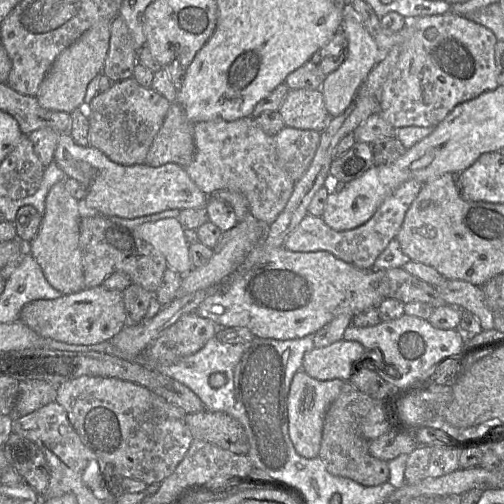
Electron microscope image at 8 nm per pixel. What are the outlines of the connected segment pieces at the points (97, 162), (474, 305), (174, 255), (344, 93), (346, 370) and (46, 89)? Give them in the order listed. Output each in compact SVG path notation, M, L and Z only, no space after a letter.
M59 133L58 145L54 153L55 162L65 173L66 177L80 182L85 190L85 200L88 207L98 210L102 214L133 219L172 209L204 208L209 196L203 193L190 179L185 168L175 163L167 163L159 167L143 164L124 166L111 161L103 152L88 145L80 146L74 142L70 133Z
M446 279L435 288L447 305L472 313L483 330L494 328L494 316L486 305L482 286L463 280Z
M177 218L144 223L136 228L136 233L161 252L168 267L178 274L184 276L193 269L185 228Z
M351 4L344 6L343 15L340 30L343 31L347 39L346 57L336 70L325 76L320 87L325 107L331 117L342 114L350 106L368 73L383 54Z
M339 340L329 346L313 348L303 358L302 370L317 380L349 381L353 369L370 358L357 341Z
M101 21L63 50L55 59L35 95L40 106L47 110L69 114L86 106L84 98L87 86L94 77L102 73L109 49L109 40L110 21Z

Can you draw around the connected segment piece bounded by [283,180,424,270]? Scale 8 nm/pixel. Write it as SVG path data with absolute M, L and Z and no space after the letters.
M416 180L404 182L384 199L366 223L351 230L335 231L324 222L321 216L307 214L287 236L283 247L293 252L327 251L356 268L372 269L376 258L388 246L390 241L396 238L403 224L406 211L423 185Z

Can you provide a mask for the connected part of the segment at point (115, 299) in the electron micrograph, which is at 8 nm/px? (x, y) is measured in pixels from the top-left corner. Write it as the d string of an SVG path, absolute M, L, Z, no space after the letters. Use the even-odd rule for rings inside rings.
M103 285L84 288L51 300L34 300L20 312L19 320L44 339L75 345L93 345L110 341L127 325L123 292Z

